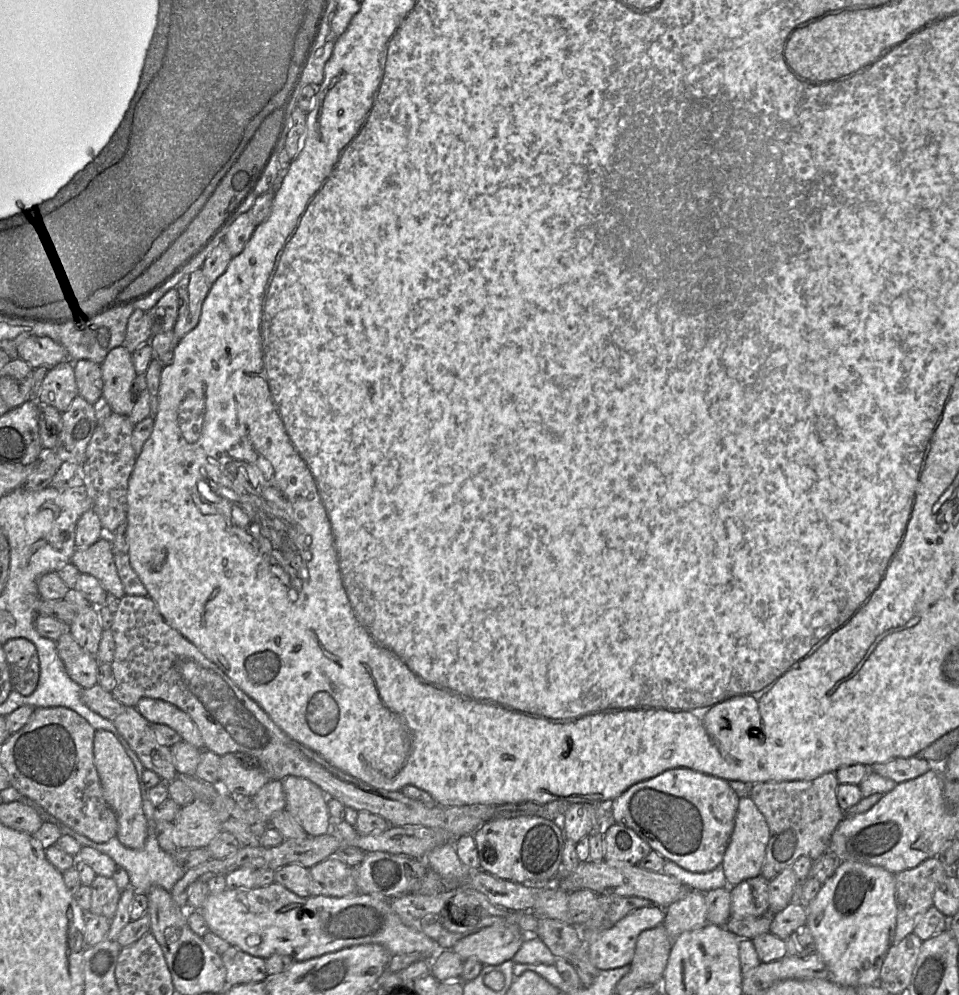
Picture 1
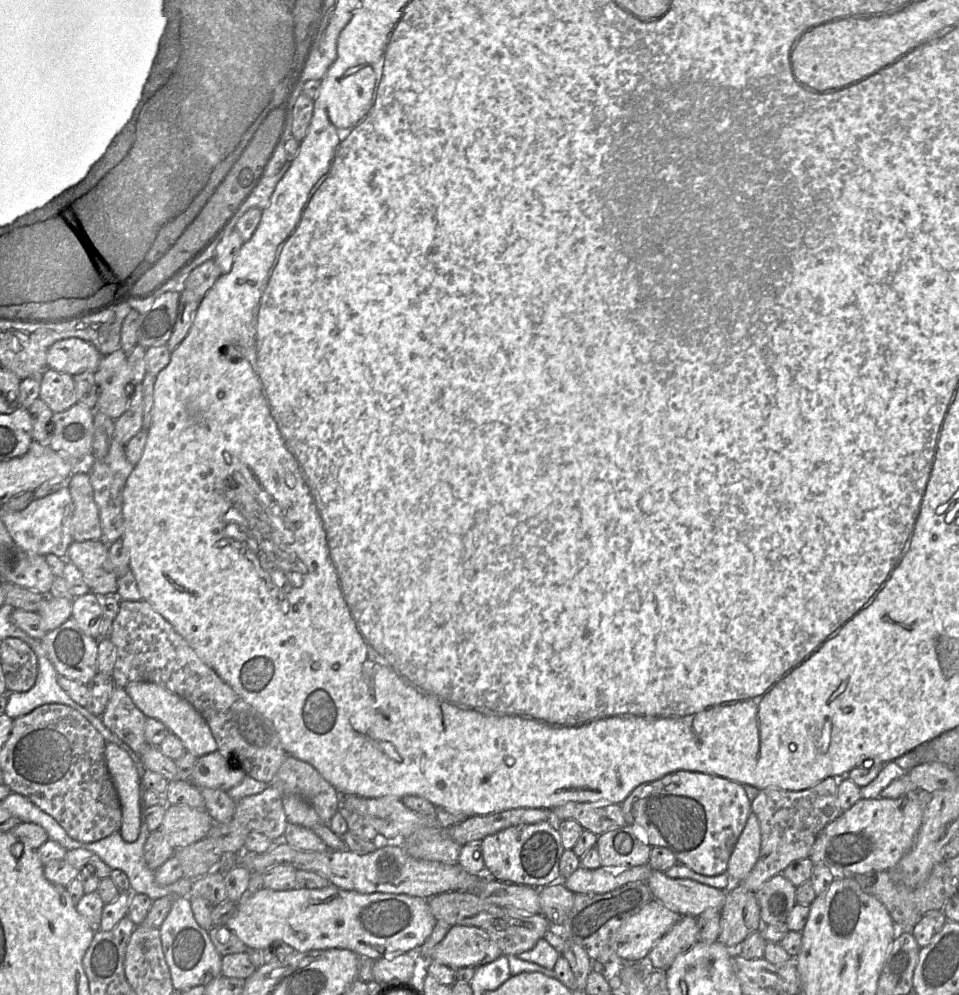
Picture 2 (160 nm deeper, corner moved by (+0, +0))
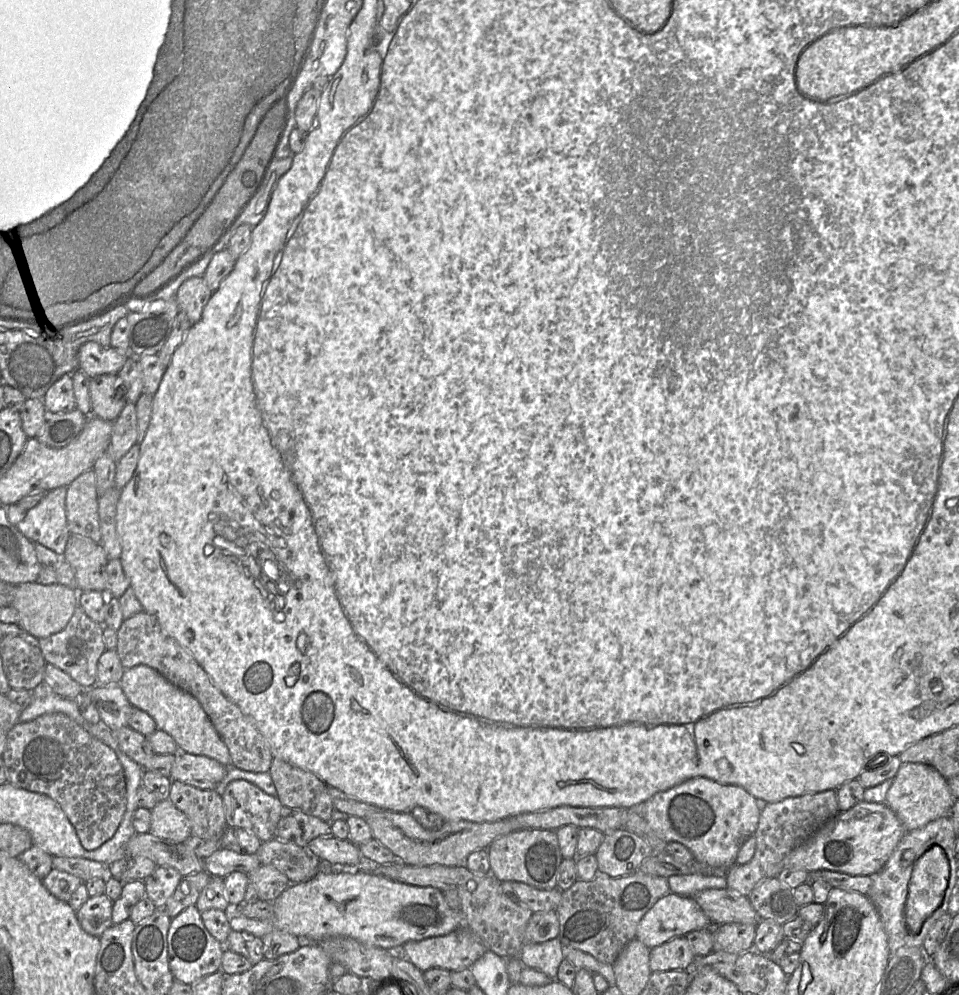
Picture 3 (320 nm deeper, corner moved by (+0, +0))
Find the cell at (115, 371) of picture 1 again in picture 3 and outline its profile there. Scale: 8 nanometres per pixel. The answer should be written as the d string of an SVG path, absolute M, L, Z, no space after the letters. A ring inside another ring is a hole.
M100 374L90 378L91 415L114 422L127 403L127 389L118 374Z

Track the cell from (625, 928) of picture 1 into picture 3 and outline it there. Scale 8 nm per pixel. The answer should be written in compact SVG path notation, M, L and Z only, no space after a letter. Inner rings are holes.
M669 892L642 917L635 938L652 949L675 937L710 928L709 918L693 897Z

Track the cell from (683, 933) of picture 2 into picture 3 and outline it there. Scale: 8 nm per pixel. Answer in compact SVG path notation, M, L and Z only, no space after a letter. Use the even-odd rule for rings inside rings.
M680 936L652 948L649 955L649 966L652 972L690 970L695 959L696 955L686 936Z

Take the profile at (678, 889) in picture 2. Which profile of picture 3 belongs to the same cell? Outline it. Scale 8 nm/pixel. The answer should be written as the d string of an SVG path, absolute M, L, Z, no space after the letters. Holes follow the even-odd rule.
M729 888L696 893L697 902L711 922L711 928L727 923L758 924L760 921L747 896Z

